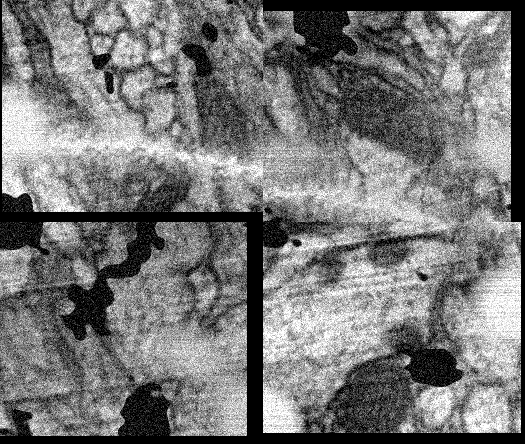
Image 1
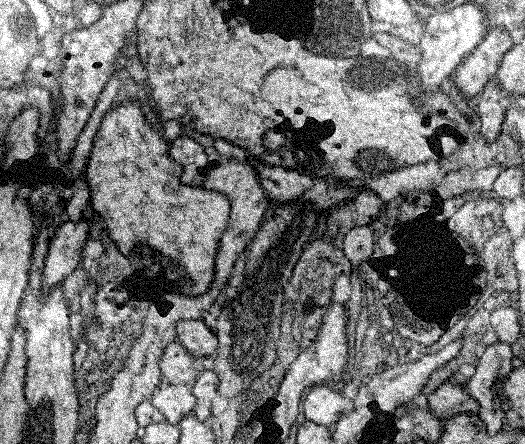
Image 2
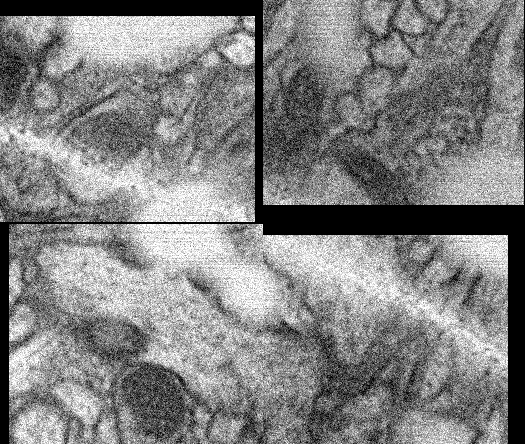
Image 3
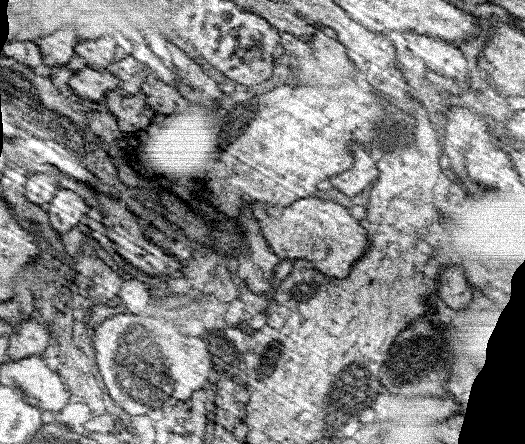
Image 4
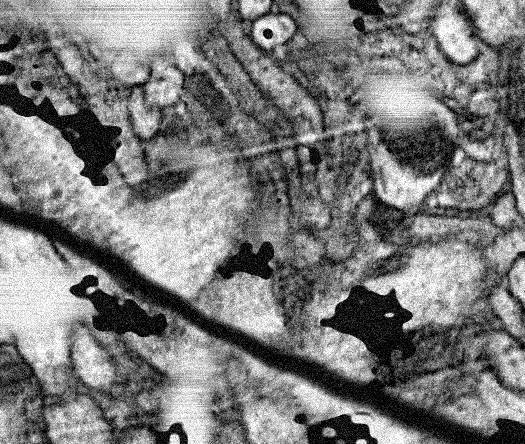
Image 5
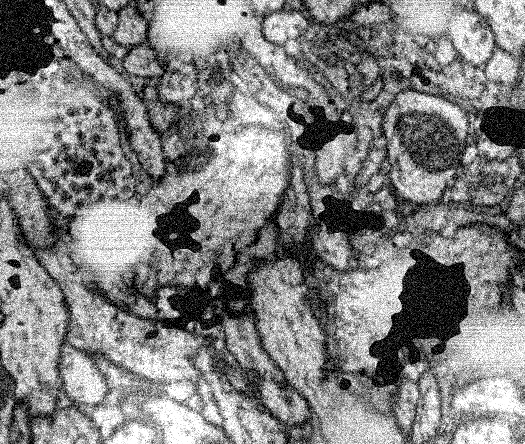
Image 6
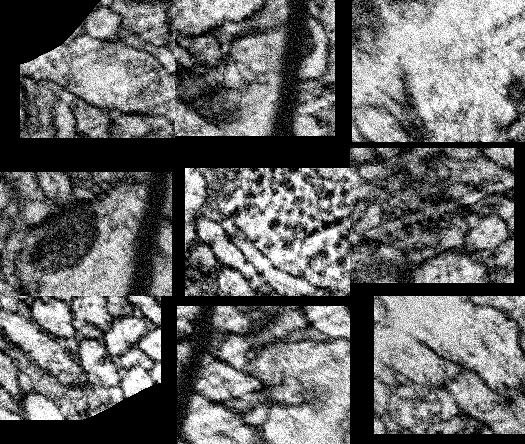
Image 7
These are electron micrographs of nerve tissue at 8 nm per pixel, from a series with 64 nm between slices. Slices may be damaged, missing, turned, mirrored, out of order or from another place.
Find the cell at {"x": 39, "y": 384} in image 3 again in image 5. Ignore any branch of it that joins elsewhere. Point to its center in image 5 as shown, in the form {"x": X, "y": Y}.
{"x": 523, "y": 416}

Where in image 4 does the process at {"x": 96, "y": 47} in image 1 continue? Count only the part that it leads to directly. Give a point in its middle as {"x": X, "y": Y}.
{"x": 124, "y": 48}

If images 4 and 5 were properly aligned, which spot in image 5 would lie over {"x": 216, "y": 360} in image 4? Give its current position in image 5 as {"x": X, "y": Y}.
{"x": 392, "y": 211}

